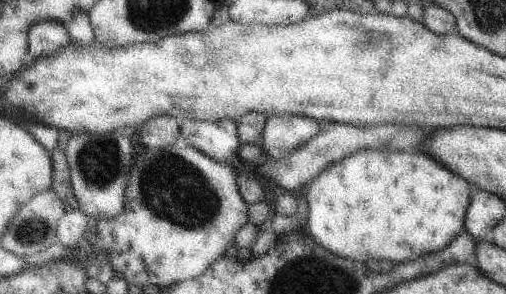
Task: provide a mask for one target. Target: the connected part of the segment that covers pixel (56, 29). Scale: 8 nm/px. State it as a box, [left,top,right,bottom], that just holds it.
[27,20,71,61]

